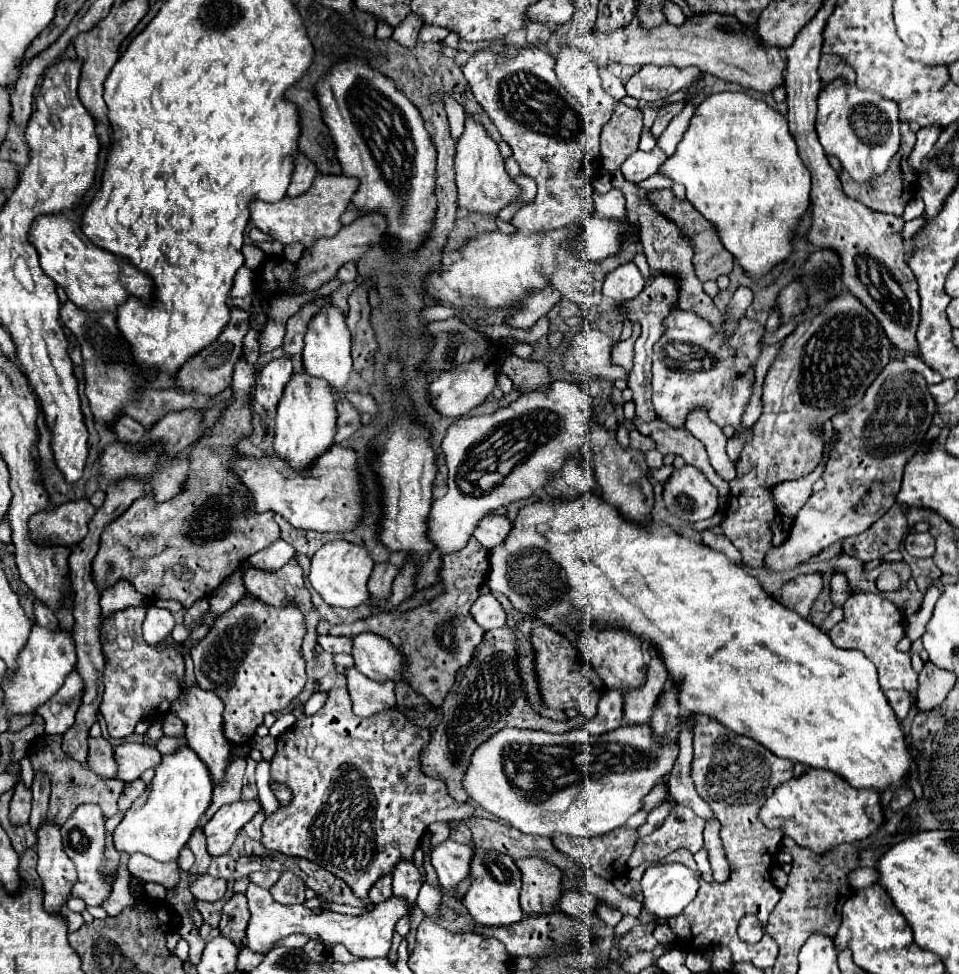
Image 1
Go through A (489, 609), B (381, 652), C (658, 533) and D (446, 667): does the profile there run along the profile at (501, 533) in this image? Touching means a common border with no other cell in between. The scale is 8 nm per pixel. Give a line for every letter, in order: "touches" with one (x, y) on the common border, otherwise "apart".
A: apart
B: apart
C: touches (505, 539)
D: touches (480, 543)

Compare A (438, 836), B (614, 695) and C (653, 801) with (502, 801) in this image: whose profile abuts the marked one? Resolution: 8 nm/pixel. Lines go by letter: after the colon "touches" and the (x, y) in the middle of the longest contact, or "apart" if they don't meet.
A: apart
B: touches (604, 732)
C: touches (648, 792)

